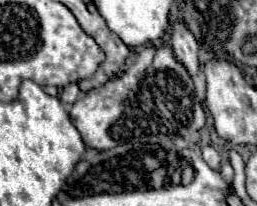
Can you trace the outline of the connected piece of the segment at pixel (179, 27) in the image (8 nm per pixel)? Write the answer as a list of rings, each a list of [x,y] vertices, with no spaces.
[[[183,21],[173,23],[173,51],[191,75],[199,71],[199,45]]]

